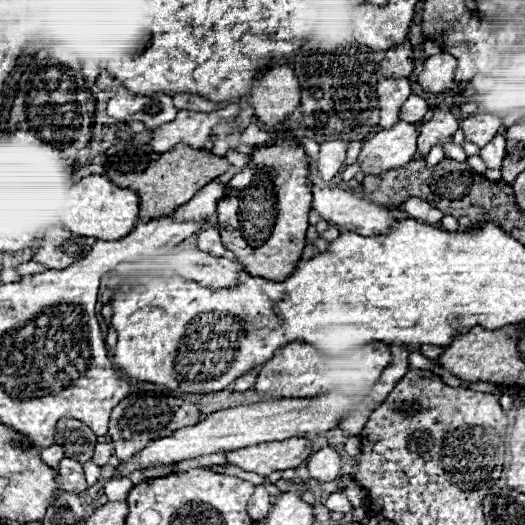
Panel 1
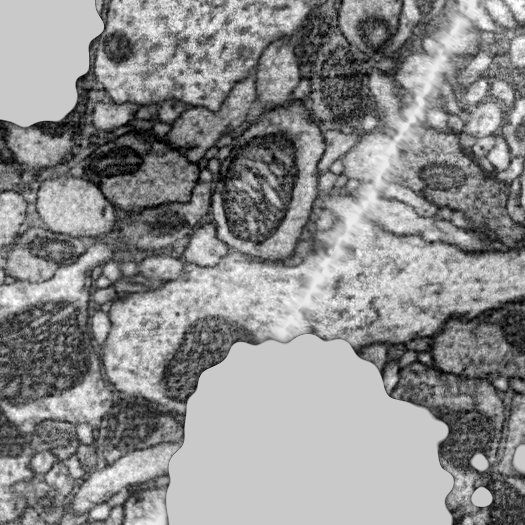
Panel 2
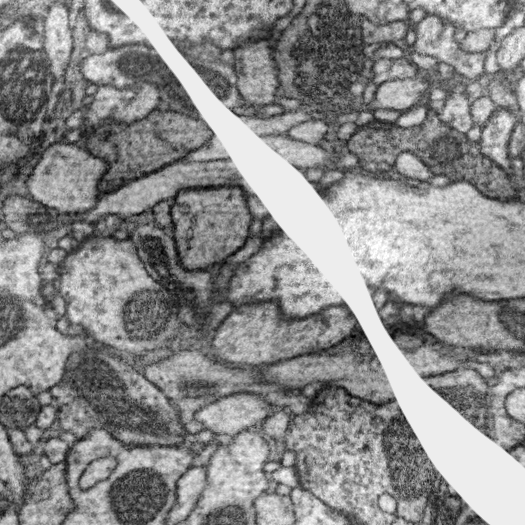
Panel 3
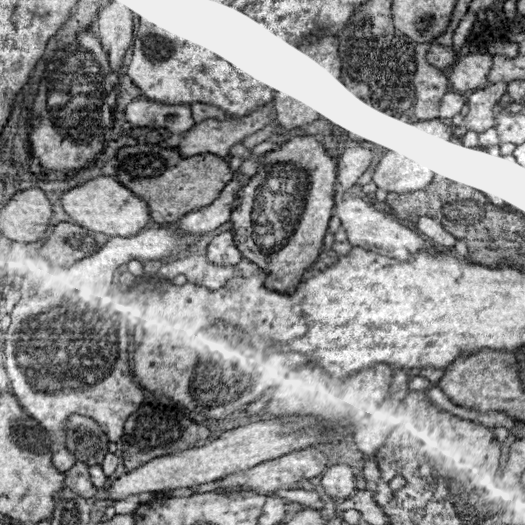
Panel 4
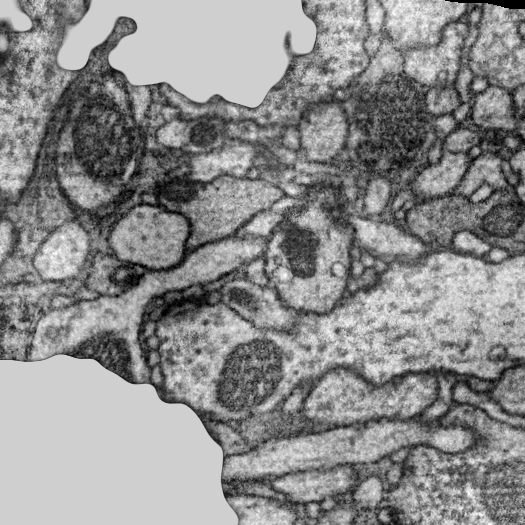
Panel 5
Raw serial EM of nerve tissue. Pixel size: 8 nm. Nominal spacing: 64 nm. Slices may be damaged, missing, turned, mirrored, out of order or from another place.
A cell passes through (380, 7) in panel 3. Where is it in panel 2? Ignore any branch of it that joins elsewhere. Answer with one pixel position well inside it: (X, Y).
(368, 5)

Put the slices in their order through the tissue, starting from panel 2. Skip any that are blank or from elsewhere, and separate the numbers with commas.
2, 4, 1, 5, 3

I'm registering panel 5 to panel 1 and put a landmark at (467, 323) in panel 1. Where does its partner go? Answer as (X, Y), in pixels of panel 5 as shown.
(510, 357)

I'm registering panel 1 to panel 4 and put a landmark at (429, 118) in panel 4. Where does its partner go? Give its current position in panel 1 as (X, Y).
(393, 123)

